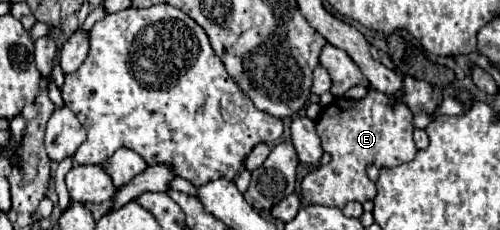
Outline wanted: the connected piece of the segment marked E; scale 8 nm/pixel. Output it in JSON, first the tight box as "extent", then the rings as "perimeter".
{"extent":[300,90,416,208],"perimeter":[[[368,90],[368,94],[360,100],[348,100],[348,98],[334,98],[330,106],[326,106],[318,120],[316,120],[316,132],[320,136],[324,152],[330,154],[330,162],[314,172],[308,172],[308,176],[300,182],[300,196],[308,204],[322,204],[322,206],[336,206],[344,208],[346,202],[358,200],[366,202],[373,200],[377,194],[375,183],[370,181],[366,168],[370,164],[374,166],[398,166],[404,162],[410,162],[416,156],[416,146],[412,140],[412,112],[404,102],[390,102],[386,94],[378,94],[378,90]]]}

